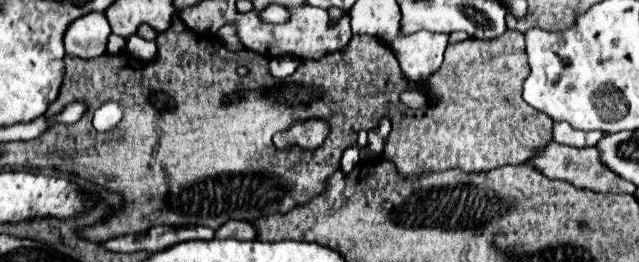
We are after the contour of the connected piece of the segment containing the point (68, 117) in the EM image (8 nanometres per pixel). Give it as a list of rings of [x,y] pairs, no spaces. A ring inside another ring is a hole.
[[[71,103],[71,105],[67,105],[61,113],[59,113],[59,117],[55,117],[53,121],[59,121],[59,123],[75,123],[81,115],[83,115],[83,111],[85,111],[85,107],[83,107],[83,103]]]

